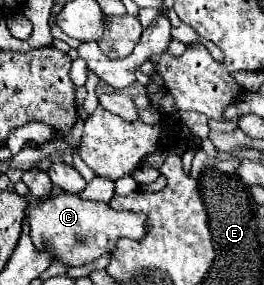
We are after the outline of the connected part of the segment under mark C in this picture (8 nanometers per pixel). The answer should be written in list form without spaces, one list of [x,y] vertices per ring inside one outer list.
[[[62,192],[58,196],[50,196],[44,202],[30,204],[26,210],[32,242],[36,248],[50,248],[56,254],[56,260],[66,266],[84,266],[94,262],[106,252],[112,252],[120,238],[142,240],[148,234],[146,218],[142,212],[132,210],[114,210],[106,202],[82,200],[80,194]]]

